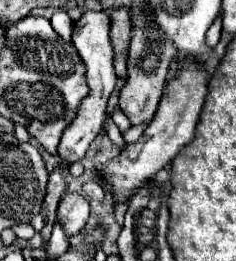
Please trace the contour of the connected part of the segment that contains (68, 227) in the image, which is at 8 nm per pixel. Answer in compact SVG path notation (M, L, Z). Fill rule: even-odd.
M68 192L64 194L60 206L58 206L58 222L64 226L66 236L74 234L74 230L82 230L90 214L90 204L86 196Z

